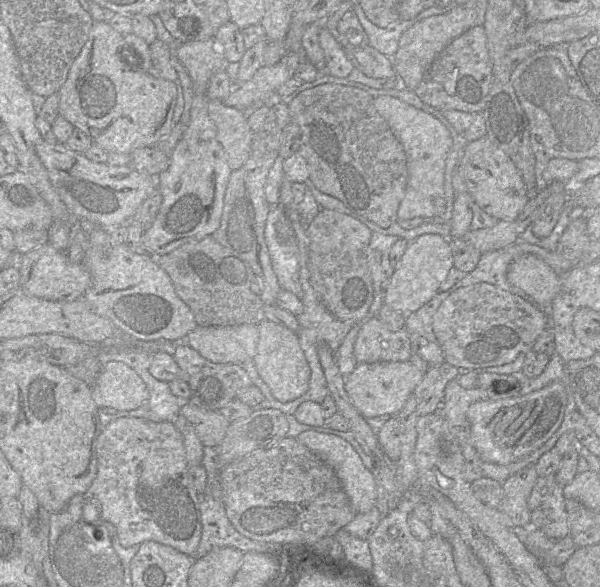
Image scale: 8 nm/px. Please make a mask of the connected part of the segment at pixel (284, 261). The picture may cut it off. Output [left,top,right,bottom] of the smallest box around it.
[264,206,302,296]

